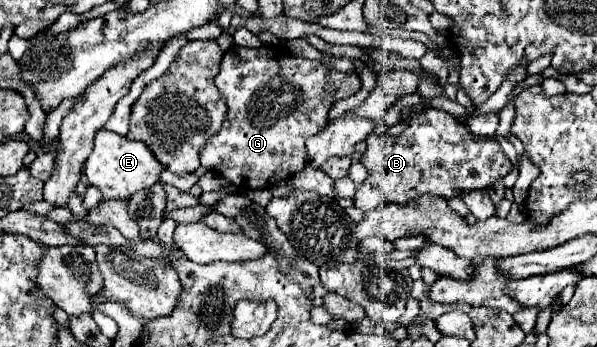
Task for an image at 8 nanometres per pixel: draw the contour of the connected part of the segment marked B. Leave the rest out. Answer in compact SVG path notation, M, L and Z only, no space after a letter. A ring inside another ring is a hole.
M430 106L412 116L408 130L400 136L368 134L362 162L370 174L354 196L354 204L360 210L372 210L386 202L406 202L424 192L452 198L460 190L482 190L512 168L496 140L476 142L466 126L456 124L452 114Z

